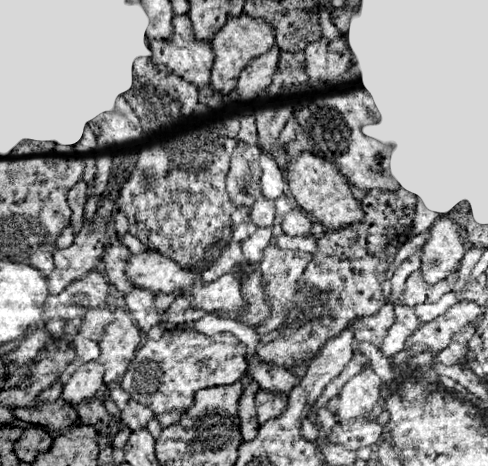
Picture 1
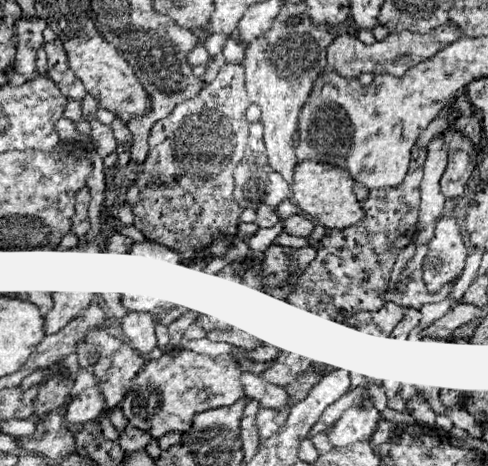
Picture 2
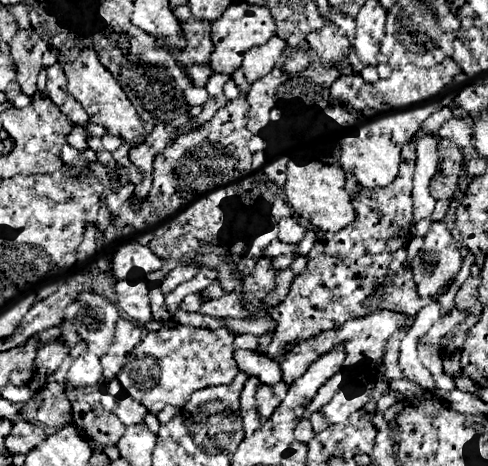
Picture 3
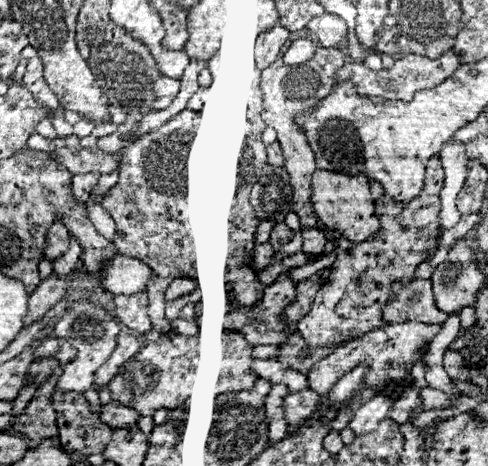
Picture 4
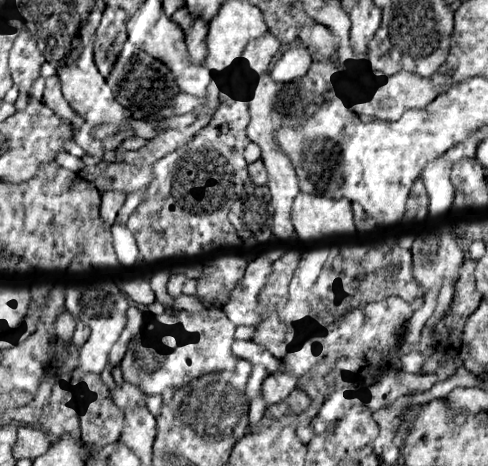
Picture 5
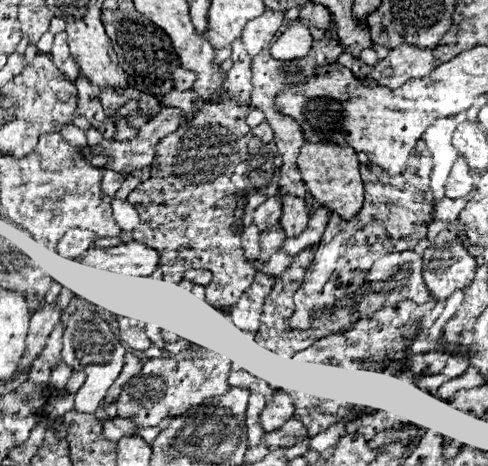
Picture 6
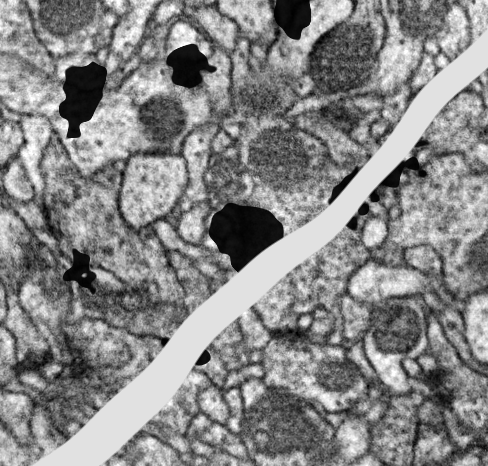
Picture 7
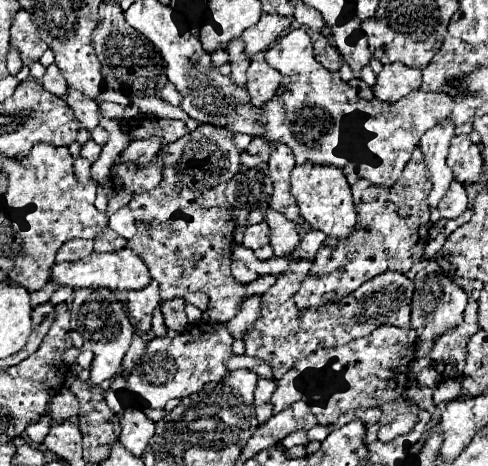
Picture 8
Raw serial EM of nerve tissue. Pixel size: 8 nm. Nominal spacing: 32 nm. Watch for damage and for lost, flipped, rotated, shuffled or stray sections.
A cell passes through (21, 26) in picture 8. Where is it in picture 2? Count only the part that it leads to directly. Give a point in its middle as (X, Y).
(29, 31)

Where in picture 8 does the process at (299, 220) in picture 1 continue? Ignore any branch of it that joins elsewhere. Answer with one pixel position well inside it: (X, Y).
(284, 233)

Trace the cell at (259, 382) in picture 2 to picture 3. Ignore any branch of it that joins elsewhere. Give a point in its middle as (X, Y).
(269, 372)

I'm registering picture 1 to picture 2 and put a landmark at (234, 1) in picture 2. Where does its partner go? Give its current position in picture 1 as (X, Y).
(233, 54)

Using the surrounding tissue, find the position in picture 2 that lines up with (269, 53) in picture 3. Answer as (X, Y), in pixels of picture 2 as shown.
(267, 9)

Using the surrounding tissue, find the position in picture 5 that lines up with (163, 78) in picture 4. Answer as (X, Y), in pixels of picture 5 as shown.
(186, 94)

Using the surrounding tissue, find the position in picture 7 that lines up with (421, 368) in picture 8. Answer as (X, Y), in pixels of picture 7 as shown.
(58, 361)

